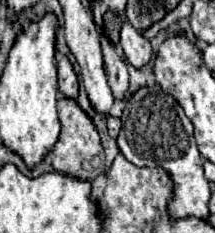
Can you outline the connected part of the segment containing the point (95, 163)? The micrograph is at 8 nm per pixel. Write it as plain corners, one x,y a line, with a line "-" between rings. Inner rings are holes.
61,98
57,102
59,108
59,120
61,120
61,136
51,152
51,166
59,174
75,176
79,180
95,180
99,174
105,172
105,154
99,142
99,134
93,126
93,122
87,118
87,114
77,106
75,100

